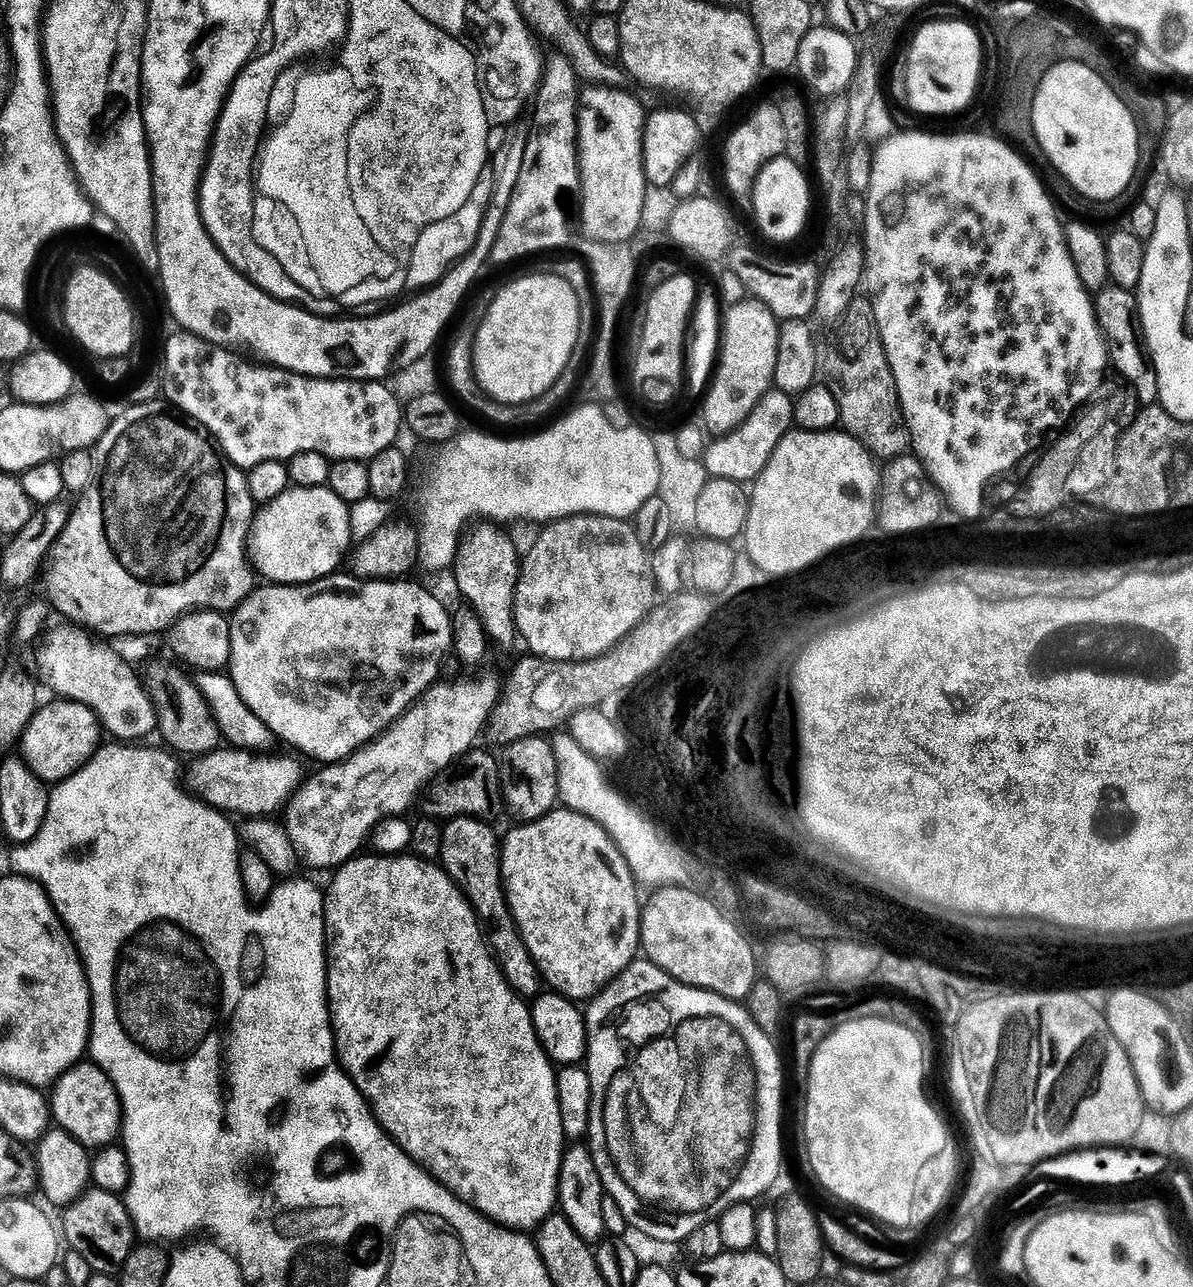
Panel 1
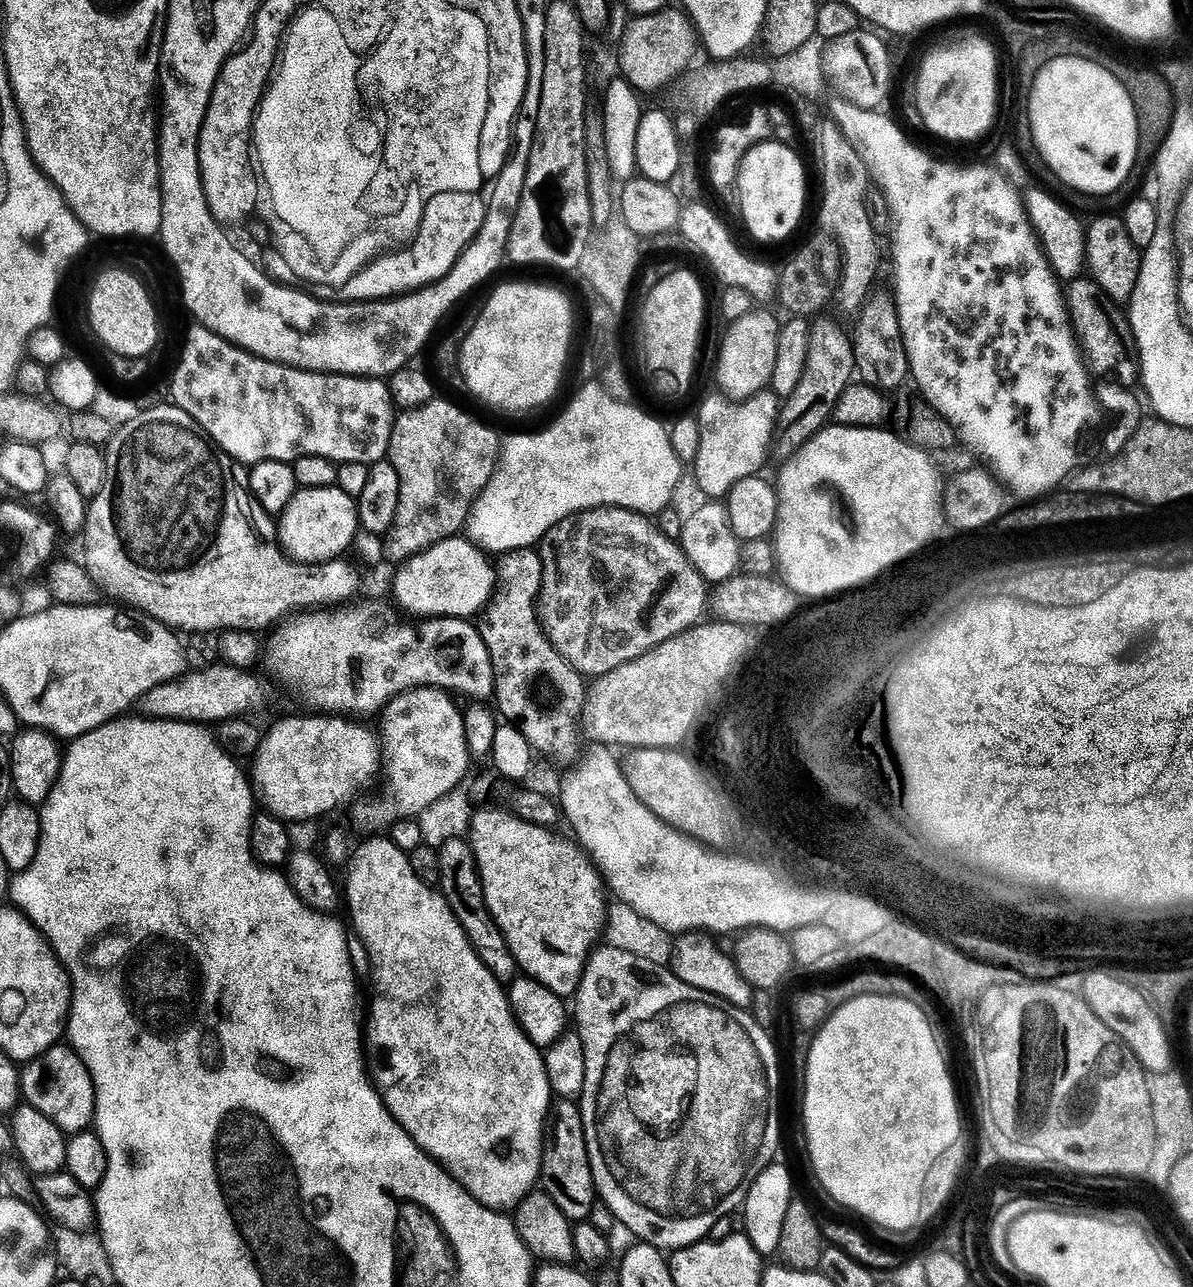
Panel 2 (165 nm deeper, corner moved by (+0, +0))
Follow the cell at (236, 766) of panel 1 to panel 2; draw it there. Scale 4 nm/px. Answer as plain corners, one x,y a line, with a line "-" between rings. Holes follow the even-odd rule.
303,714
304,716
288,716
285,720
280,720
272,729
263,733
263,740
260,748
257,749
254,759
251,761
252,772
250,768
250,779
254,785
254,792
262,801
263,807
271,812
273,816
277,816
280,820
285,822
293,822
292,820
316,820
319,816
324,816
327,812
335,810
339,804
346,800
351,801
356,791
371,778
372,775
379,773
382,768
382,744
376,736
368,728
363,728
363,723
353,722
348,718
331,717
327,714

